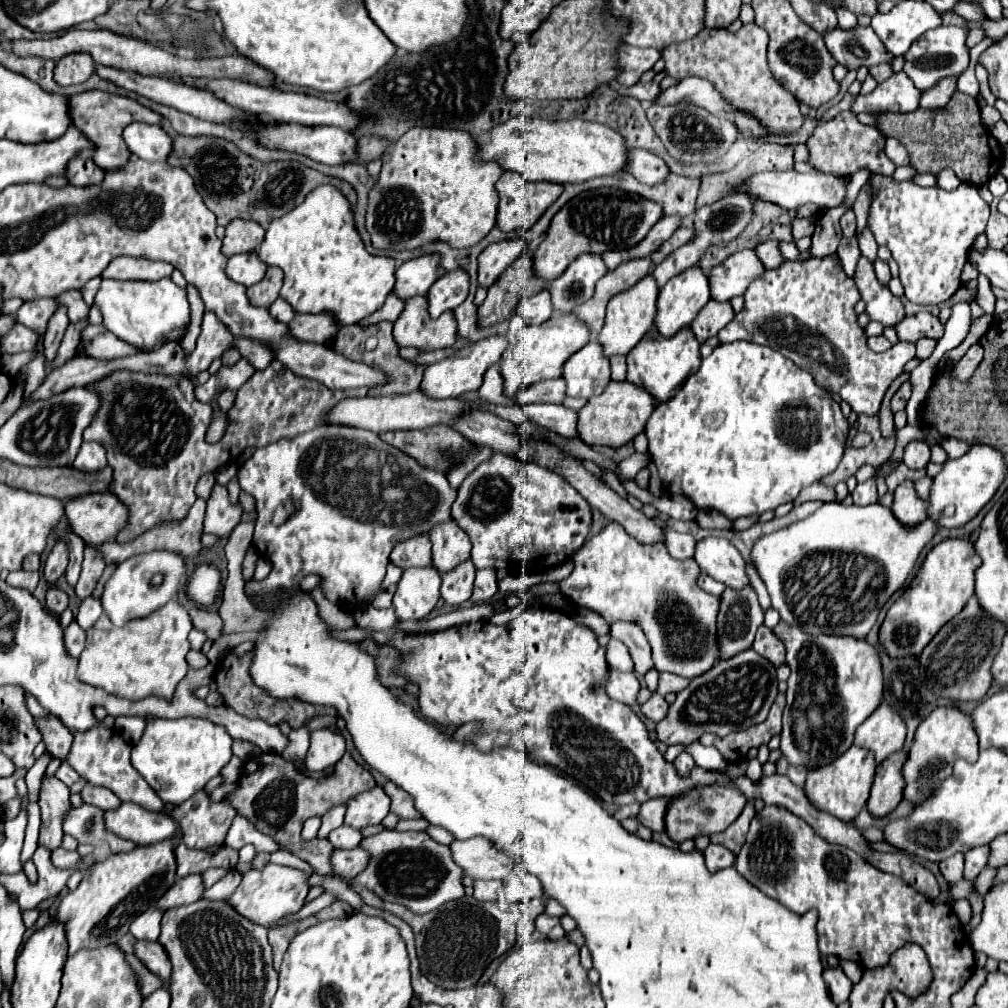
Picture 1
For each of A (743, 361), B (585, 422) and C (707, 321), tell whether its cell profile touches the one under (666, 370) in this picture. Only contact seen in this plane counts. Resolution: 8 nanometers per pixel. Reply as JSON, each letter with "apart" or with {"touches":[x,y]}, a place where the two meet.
{"A":{"touches":[682,383]},"B":{"touches":[645,387]},"C":{"touches":[694,335]}}

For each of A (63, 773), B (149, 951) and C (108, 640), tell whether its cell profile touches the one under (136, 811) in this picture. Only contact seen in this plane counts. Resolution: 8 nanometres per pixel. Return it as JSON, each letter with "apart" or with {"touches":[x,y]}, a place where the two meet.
{"A":"apart","B":"apart","C":"apart"}

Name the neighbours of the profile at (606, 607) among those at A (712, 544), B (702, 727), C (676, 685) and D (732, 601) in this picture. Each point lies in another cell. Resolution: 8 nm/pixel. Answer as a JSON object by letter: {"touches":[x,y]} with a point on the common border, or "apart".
{"A":{"touches":[697,563]},"B":{"touches":[706,671]},"C":{"touches":[675,673]},"D":{"touches":[716,628]}}

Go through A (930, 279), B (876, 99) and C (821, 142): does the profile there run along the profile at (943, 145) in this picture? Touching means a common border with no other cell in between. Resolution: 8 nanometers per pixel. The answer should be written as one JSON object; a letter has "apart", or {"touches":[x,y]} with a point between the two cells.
{"A":{"touches":[970,184]},"B":{"touches":[897,112]},"C":{"touches":[880,132]}}

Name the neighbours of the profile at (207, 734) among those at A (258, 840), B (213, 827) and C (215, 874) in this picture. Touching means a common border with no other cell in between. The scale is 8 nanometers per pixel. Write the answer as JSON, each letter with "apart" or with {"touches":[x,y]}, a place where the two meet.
{"A":"apart","B":{"touches":[190,797]},"C":"apart"}

